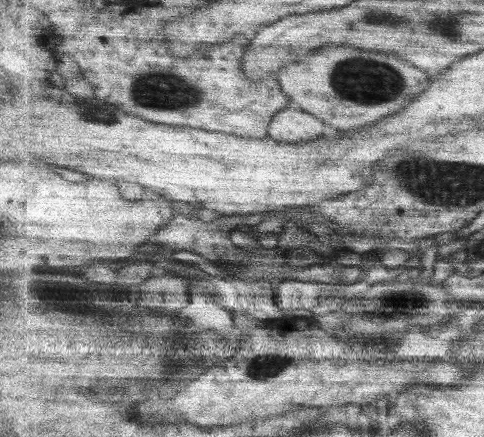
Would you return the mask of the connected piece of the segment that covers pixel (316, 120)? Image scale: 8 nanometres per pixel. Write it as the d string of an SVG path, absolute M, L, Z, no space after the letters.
M290 106L275 116L269 132L280 142L306 143L324 136L326 121L304 109Z

